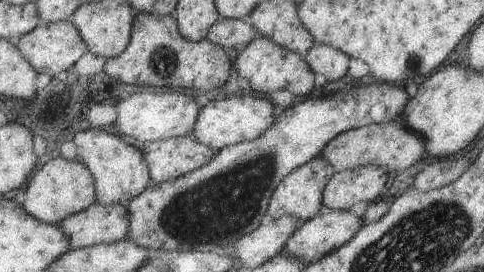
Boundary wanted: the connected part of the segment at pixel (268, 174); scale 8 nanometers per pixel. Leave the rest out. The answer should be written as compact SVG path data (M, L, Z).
M383 82L362 87L349 87L336 91L333 95L318 97L318 99L304 98L304 101L298 103L293 101L287 108L278 110L274 123L256 139L223 147L215 156L212 156L208 163L202 164L202 167L189 174L178 176L176 179L145 187L142 193L135 195L126 203L128 214L126 239L137 246L150 249L195 252L222 250L259 227L260 220L267 213L274 189L290 171L319 156L324 145L336 135L372 123L369 110L374 105L384 107L386 115L384 121L388 121L399 119L408 101L404 87L400 88Z

